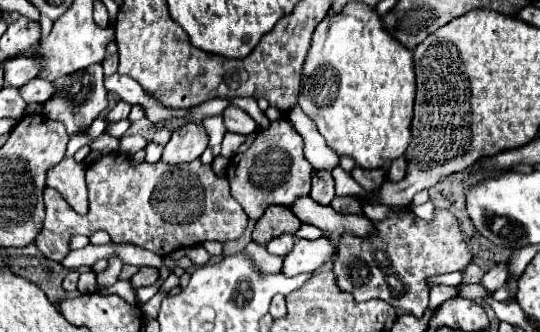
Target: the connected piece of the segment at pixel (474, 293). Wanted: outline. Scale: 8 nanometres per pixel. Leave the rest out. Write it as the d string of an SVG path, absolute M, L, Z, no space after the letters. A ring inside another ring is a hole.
M461 284L461 294L463 298L473 298L473 300L481 300L487 296L493 296L493 292L487 292L487 288L483 288L481 284Z

